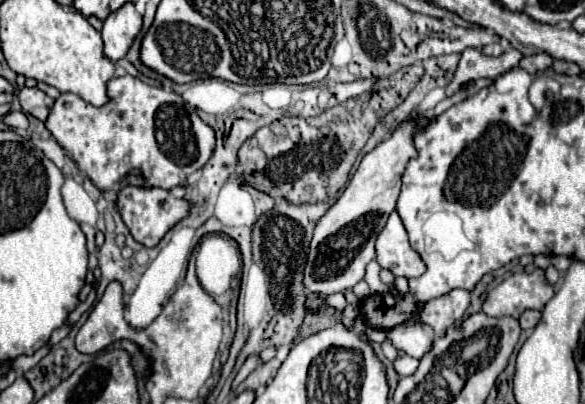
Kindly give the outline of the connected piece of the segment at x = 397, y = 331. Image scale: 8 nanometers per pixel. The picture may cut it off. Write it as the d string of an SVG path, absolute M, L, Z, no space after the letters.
M406 320L400 326L394 326L388 332L388 340L400 350L406 352L412 358L422 358L432 350L434 342L434 330L424 324L422 320Z

